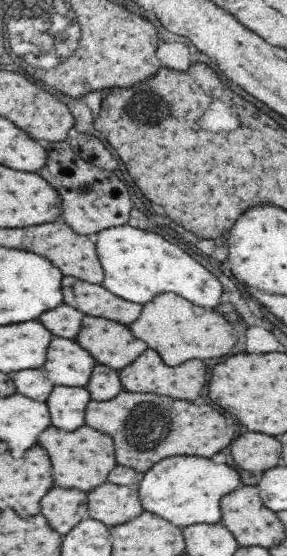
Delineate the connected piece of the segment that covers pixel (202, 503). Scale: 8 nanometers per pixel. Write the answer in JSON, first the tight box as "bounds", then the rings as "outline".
{"bounds":[140,456,240,526],"outline":[[[174,456],[174,458],[164,458],[156,462],[156,466],[152,466],[152,470],[144,474],[140,482],[140,500],[142,500],[144,510],[166,518],[174,526],[190,526],[190,524],[202,524],[202,522],[214,524],[220,520],[220,514],[222,514],[220,510],[222,496],[230,494],[238,486],[240,486],[240,474],[226,464],[214,464],[210,458],[200,458],[200,456],[198,458],[196,456]]]}

